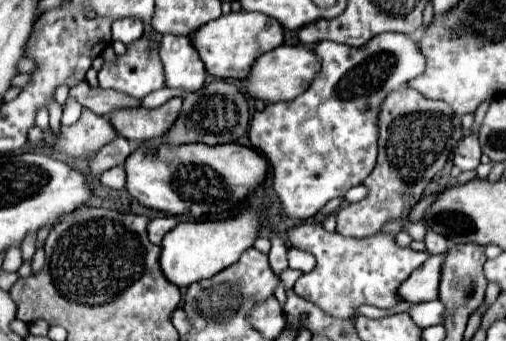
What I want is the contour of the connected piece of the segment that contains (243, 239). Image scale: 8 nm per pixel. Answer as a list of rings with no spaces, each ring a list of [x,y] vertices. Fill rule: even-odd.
[[[244,207],[232,219],[220,221],[182,221],[164,235],[160,267],[162,273],[178,287],[188,287],[194,281],[216,275],[218,271],[234,265],[244,251],[248,251],[260,235],[260,215],[252,207]]]

